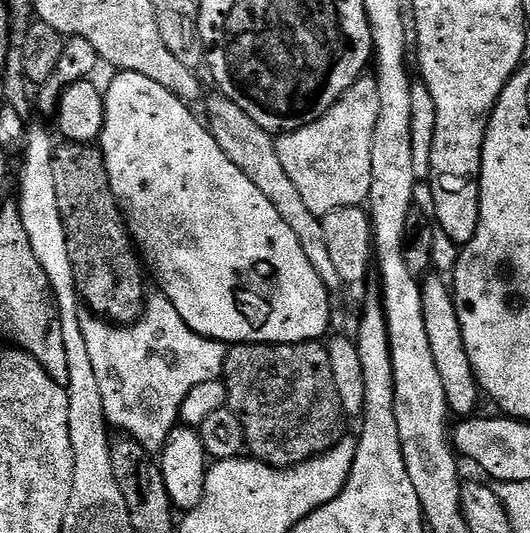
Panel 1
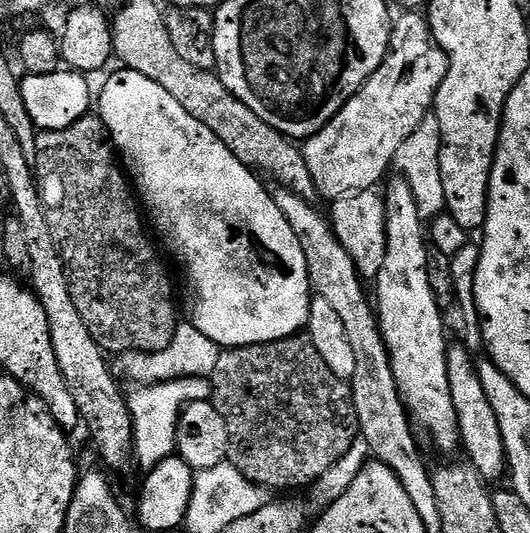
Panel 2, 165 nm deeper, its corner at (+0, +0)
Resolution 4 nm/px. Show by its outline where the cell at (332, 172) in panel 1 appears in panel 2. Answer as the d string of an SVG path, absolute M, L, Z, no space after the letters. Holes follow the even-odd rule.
M420 18L420 20L400 20L395 21L394 31L391 33L388 42L388 56L378 66L378 70L368 80L364 81L363 86L346 101L344 105L338 110L338 114L334 114L334 118L330 118L330 122L326 122L326 126L322 126L322 130L318 130L314 135L308 137L303 141L302 151L306 160L306 170L310 170L310 178L314 182L316 192L319 195L324 195L328 202L337 200L340 196L346 196L350 192L366 192L377 187L376 183L380 179L383 181L385 177L389 175L390 169L393 167L398 150L402 146L402 142L406 142L406 138L410 138L410 134L414 134L414 130L418 128L425 116L429 115L433 111L436 103L436 91L439 90L442 82L444 81L444 75L448 69L448 59L446 54L442 51L438 45L433 41L432 31L428 25L427 19Z

